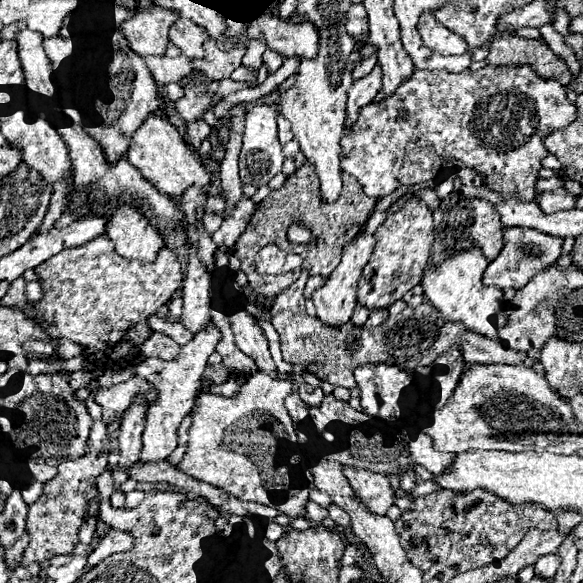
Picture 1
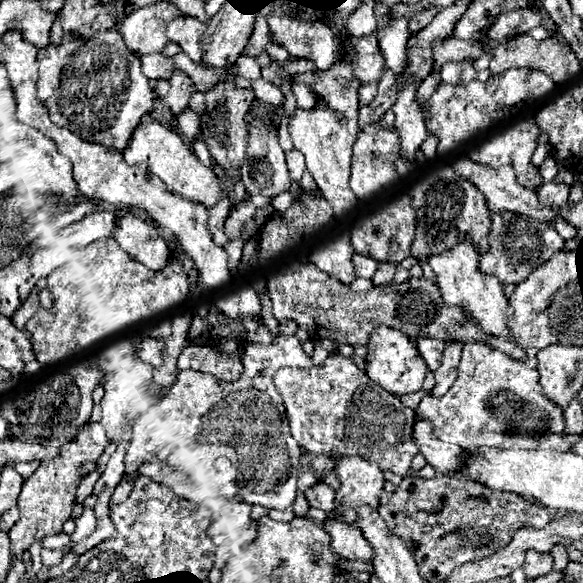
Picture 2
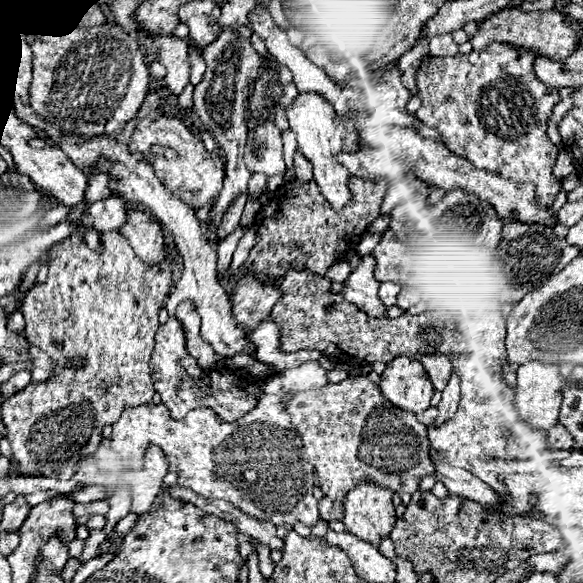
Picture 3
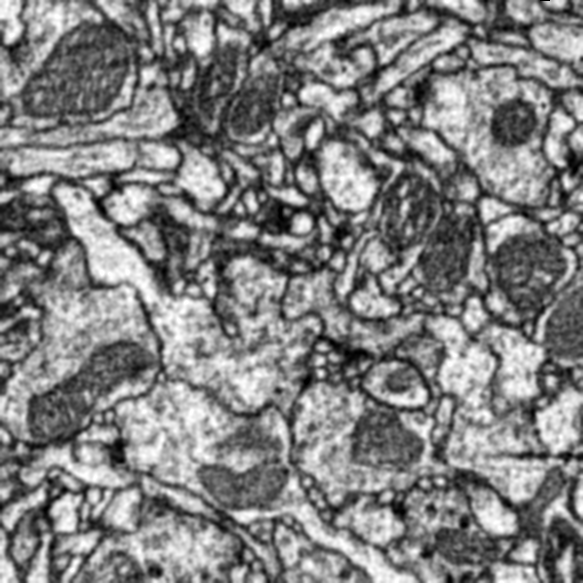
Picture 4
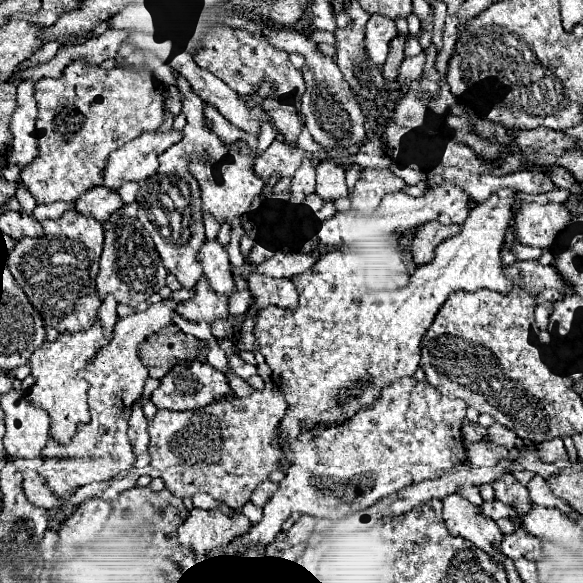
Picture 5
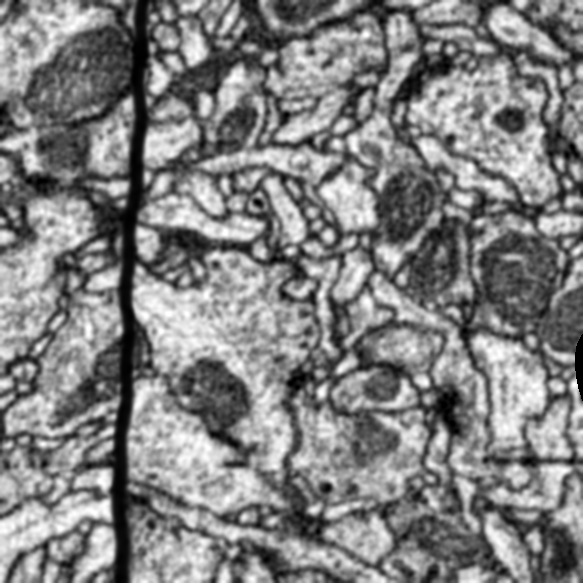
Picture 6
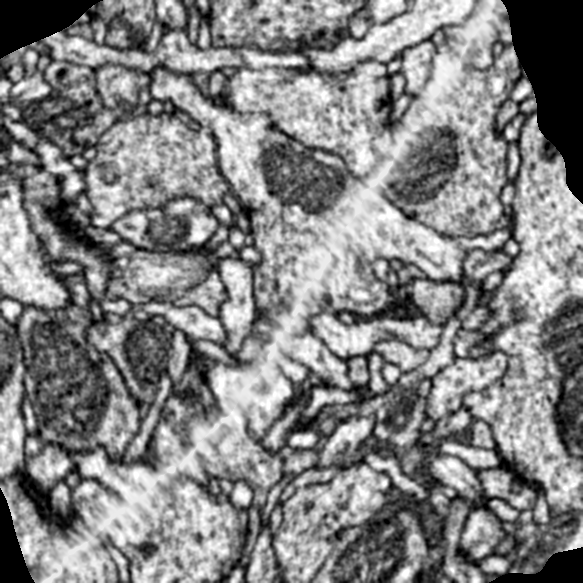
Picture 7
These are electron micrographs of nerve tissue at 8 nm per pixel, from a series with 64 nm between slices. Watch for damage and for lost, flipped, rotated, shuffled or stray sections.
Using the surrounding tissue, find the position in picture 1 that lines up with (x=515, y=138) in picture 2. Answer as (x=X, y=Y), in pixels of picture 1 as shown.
(x=525, y=160)

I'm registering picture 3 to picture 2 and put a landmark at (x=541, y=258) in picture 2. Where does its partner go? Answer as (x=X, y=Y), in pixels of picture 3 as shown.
(x=547, y=272)

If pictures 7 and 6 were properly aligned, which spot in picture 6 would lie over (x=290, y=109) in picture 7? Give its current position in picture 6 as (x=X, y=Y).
(x=192, y=462)

